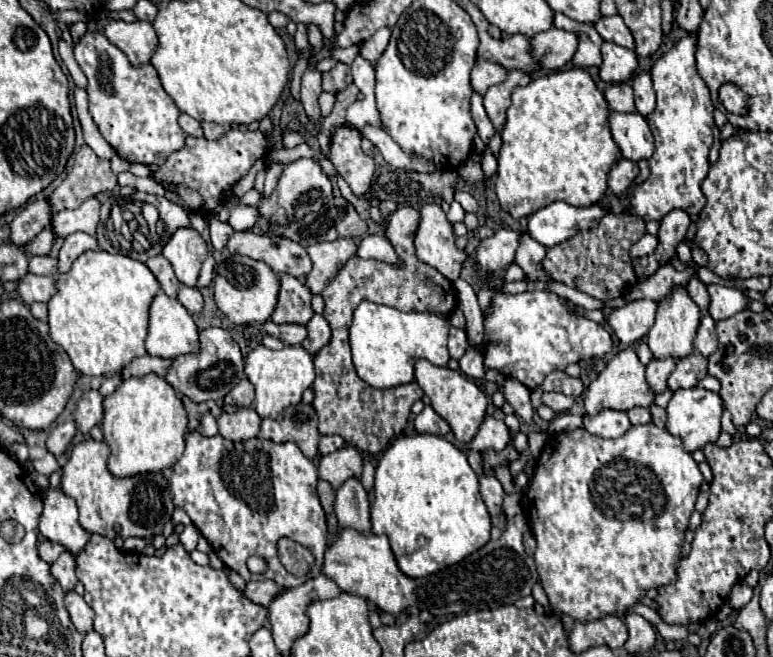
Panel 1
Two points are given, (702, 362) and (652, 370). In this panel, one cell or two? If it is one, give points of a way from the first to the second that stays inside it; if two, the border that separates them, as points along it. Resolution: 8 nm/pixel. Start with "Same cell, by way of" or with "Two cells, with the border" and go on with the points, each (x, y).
Two cells, with the border (668, 390), (667, 380), (670, 376), (670, 373), (674, 371), (677, 360)

